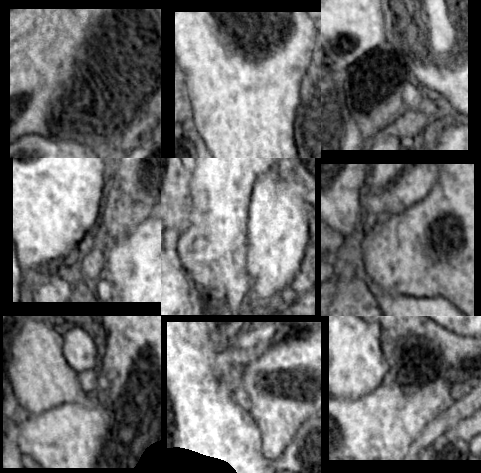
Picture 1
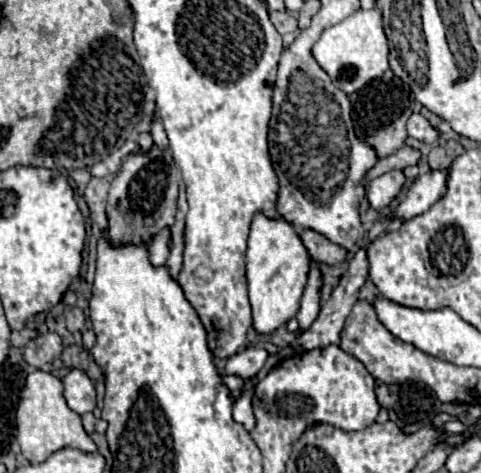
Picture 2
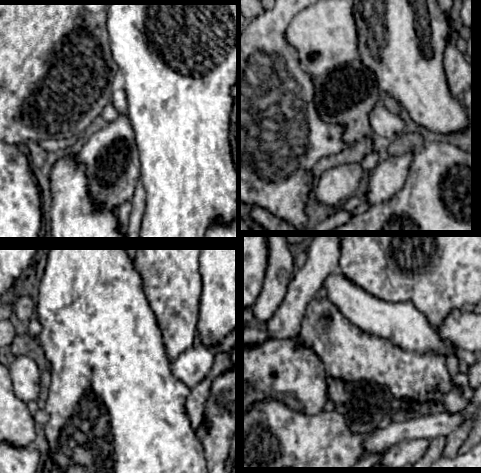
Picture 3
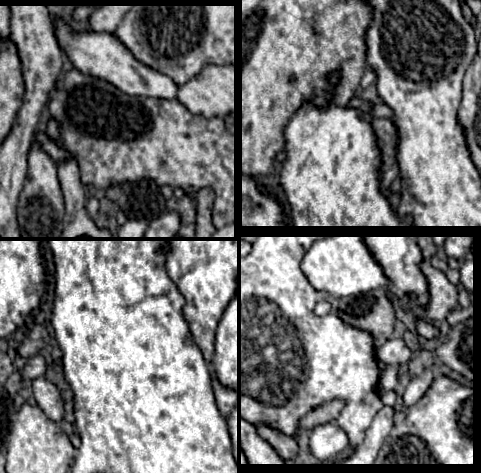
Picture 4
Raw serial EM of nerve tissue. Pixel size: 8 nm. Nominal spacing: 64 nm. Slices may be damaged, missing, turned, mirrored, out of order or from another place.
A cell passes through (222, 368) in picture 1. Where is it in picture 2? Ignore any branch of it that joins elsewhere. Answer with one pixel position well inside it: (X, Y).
(231, 382)

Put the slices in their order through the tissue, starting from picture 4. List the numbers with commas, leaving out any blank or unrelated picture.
4, 3, 2, 1

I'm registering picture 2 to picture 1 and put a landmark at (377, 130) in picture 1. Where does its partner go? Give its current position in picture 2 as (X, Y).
(380, 159)

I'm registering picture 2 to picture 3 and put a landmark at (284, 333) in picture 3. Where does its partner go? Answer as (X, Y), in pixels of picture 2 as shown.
(326, 349)

